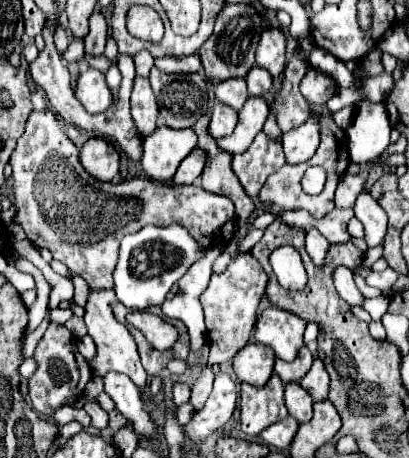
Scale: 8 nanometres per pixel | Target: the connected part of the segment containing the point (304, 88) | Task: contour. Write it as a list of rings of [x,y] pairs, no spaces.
[[[308,68],[306,76],[300,82],[300,92],[312,106],[324,106],[336,94],[336,84],[330,80],[330,76]]]

